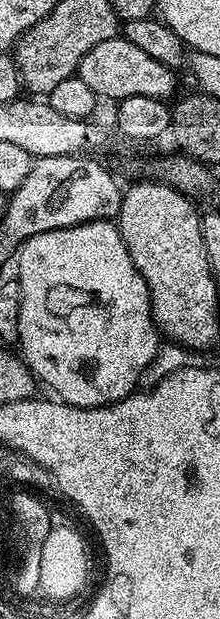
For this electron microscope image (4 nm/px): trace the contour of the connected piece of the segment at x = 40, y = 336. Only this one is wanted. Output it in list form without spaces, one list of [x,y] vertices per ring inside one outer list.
[[[100,220],[98,222],[82,222],[69,228],[57,228],[53,232],[34,234],[32,238],[26,238],[18,247],[18,258],[19,275],[17,275],[17,281],[21,292],[21,316],[19,317],[19,341],[17,346],[21,351],[23,361],[27,363],[36,379],[42,385],[44,382],[55,393],[52,395],[58,401],[81,408],[110,406],[111,403],[119,402],[130,394],[136,393],[143,371],[155,359],[161,349],[161,335],[155,325],[155,318],[151,315],[151,293],[147,287],[147,281],[143,279],[141,272],[137,272],[137,268],[127,251],[127,246],[121,240],[118,225],[111,220]]]

